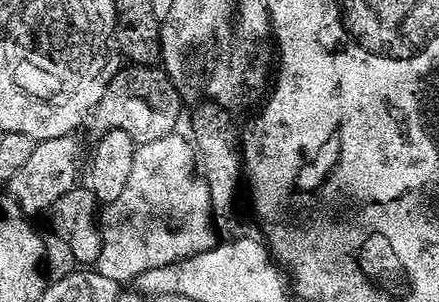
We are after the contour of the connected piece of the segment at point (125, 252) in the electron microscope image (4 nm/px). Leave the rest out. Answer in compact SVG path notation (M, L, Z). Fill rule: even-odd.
M174 131L168 136L153 138L153 142L138 145L121 194L102 209L103 245L93 268L106 277L131 282L142 271L177 260L178 242L168 231L170 223L159 220L159 216L171 214L172 209L181 206L181 201L188 195L183 188L183 176L190 174L191 159L197 156L197 152L187 136L179 135Z

